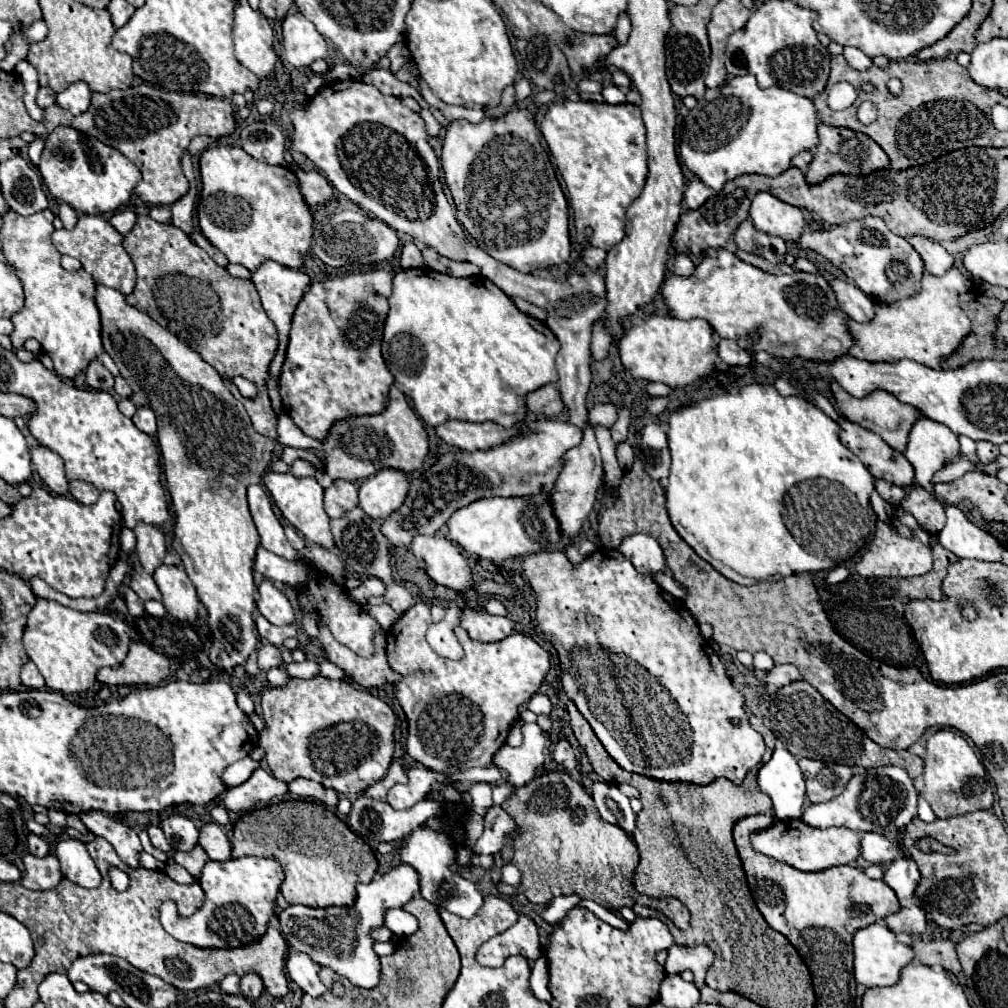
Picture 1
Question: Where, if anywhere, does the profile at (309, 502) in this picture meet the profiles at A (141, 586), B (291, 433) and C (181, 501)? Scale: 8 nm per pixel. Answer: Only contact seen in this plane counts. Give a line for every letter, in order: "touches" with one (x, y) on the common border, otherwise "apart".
A: apart
B: apart
C: touches (263, 474)

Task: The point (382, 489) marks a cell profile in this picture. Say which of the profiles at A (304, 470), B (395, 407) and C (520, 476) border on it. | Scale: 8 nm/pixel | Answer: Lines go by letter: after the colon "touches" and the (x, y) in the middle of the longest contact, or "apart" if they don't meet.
A: apart
B: touches (385, 468)
C: touches (401, 504)

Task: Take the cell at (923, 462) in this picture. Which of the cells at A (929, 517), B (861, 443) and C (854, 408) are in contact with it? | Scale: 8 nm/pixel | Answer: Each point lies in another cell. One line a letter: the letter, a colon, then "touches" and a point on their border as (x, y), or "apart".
A: touches (925, 489)
B: touches (911, 466)
C: touches (908, 434)

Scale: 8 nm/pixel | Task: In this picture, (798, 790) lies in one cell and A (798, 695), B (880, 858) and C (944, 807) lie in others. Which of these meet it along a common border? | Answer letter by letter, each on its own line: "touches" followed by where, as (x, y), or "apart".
A: touches (789, 752)
B: apart
C: apart

